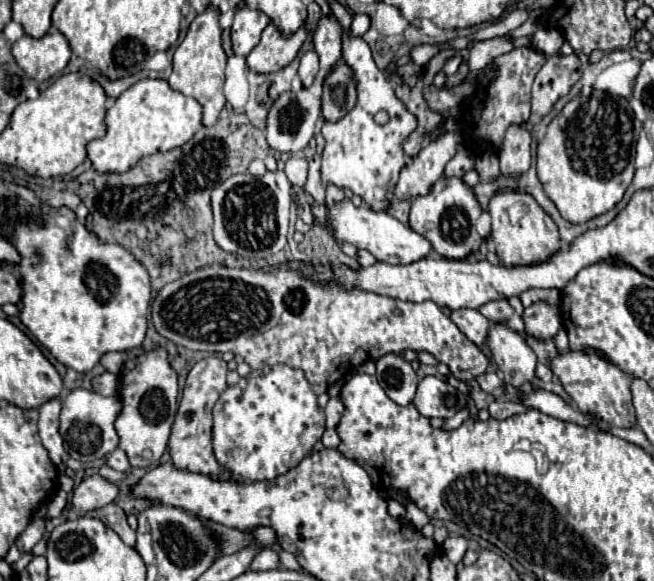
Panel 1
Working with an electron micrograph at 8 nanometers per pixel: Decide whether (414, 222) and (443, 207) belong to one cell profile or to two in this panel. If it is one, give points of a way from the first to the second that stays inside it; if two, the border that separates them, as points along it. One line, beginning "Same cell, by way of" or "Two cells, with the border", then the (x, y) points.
Same cell, by way of (428, 205)

